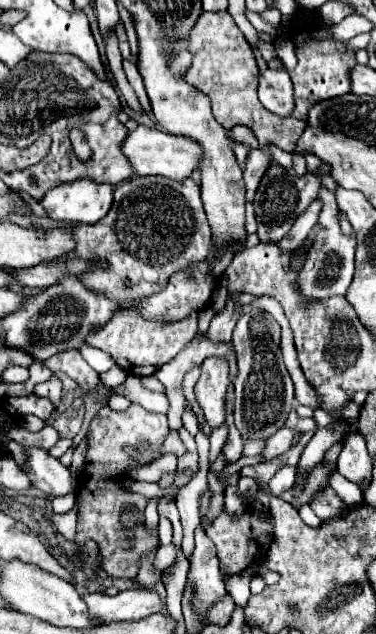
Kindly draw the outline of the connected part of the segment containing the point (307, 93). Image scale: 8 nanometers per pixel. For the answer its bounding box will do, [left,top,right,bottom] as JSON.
[286,38,356,120]

